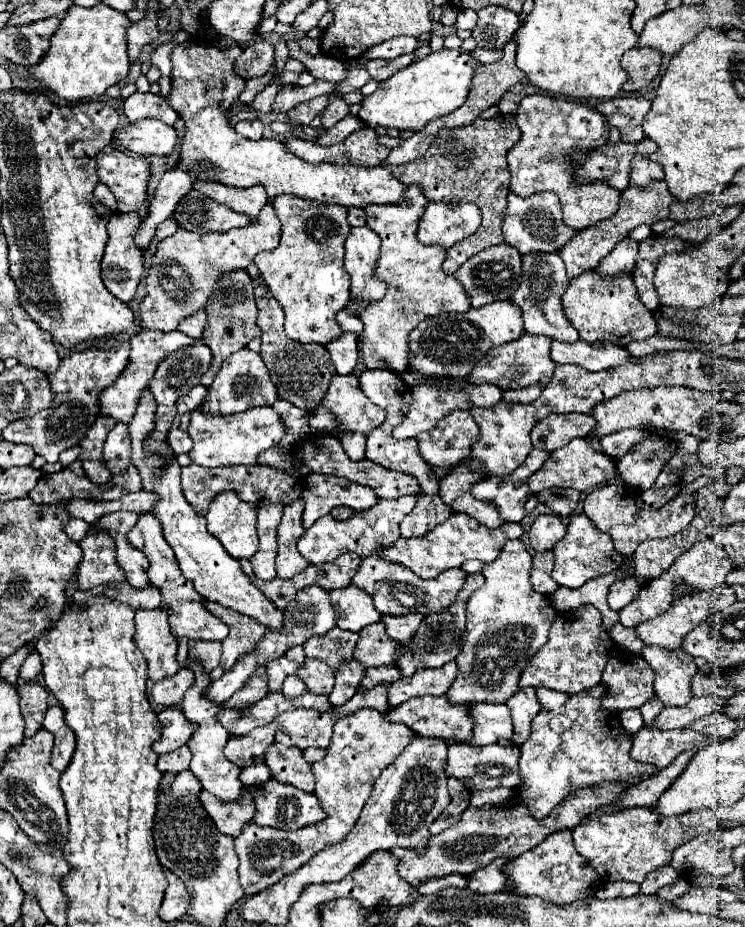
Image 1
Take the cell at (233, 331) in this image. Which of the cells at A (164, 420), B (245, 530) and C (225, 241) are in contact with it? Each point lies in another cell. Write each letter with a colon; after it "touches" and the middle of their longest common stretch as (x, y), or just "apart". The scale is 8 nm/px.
A: touches (210, 360)
B: apart
C: touches (218, 279)

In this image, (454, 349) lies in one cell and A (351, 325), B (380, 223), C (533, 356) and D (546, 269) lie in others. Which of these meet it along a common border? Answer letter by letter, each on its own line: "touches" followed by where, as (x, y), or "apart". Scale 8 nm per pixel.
A: apart
B: touches (425, 319)
C: touches (490, 350)
D: touches (520, 314)

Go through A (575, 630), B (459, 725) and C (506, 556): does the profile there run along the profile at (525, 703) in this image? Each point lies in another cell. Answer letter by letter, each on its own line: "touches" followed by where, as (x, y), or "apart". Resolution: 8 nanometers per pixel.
A: touches (528, 686)
B: apart
C: touches (512, 694)

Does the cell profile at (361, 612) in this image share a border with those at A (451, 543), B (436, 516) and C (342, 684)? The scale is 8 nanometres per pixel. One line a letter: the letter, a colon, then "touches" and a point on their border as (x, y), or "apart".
A: apart
B: apart
C: apart

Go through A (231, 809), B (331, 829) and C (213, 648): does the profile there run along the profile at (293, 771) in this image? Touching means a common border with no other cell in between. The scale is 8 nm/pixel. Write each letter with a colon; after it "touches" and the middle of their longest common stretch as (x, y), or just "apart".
A: apart
B: touches (313, 776)
C: apart

